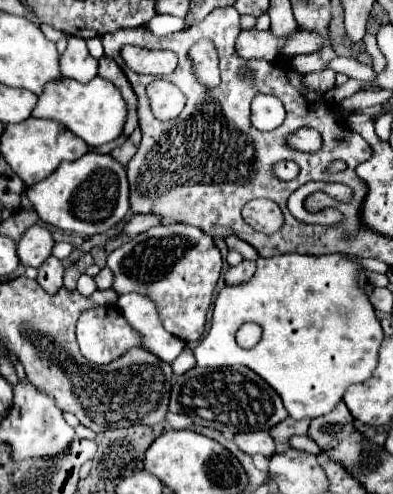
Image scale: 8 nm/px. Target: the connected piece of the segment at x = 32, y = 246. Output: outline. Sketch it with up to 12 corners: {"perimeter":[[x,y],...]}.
{"perimeter":[[32,226],[18,240],[18,258],[38,268],[52,254],[52,234]]}

